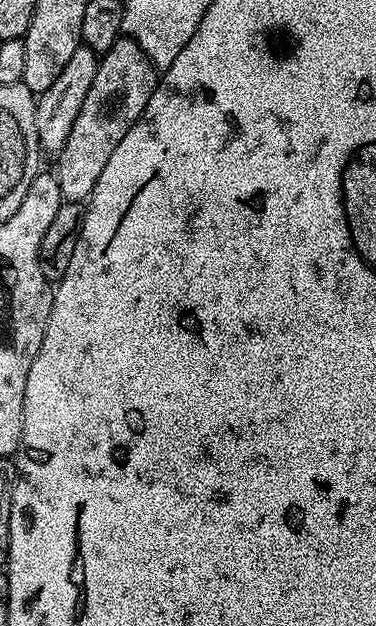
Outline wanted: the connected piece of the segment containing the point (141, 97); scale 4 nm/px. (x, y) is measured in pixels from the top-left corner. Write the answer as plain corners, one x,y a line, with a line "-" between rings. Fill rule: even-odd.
127,35
117,37
114,47
110,47
110,51
103,54
99,58
99,62
100,66
94,75
94,83
90,83
90,92
86,94
86,100
82,102
82,111
78,111
78,119
74,119
74,127
70,127
70,139
66,139
66,147
58,155
57,161
60,162
57,163
56,169
54,168
60,195
64,201
87,202
88,196
94,191
94,183
98,183
102,170
106,168
106,162
110,160
110,155
114,155
114,139
122,139
122,135
126,135
126,131
130,131
130,127
142,115
150,95
156,89
158,80
156,66
140,50
138,43
-
114,93
120,93
120,109
112,115
100,115
100,125
98,125
98,121
96,121
98,111
104,113
104,109
100,109
100,101
108,95
114,95

